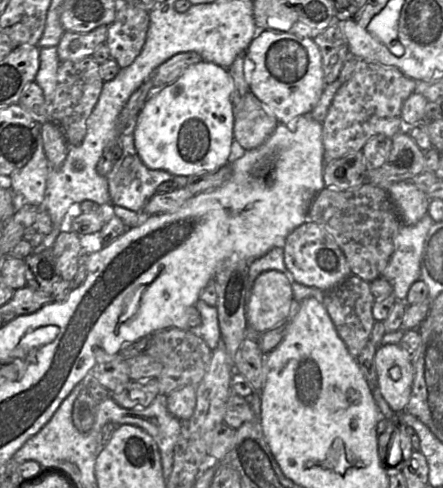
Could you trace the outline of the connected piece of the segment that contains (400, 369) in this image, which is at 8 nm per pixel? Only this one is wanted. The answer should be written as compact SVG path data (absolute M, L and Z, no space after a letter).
M399 344L380 345L375 353L378 388L396 413L402 413L410 400L414 365L410 354Z

